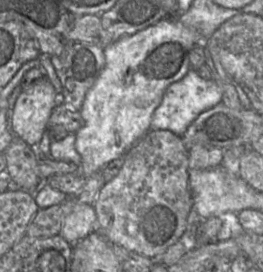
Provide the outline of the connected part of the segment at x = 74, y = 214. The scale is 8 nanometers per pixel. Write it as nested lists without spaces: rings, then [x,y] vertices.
[[[77,203],[65,217],[59,234],[69,245],[74,246],[97,230],[97,215],[93,205]]]

